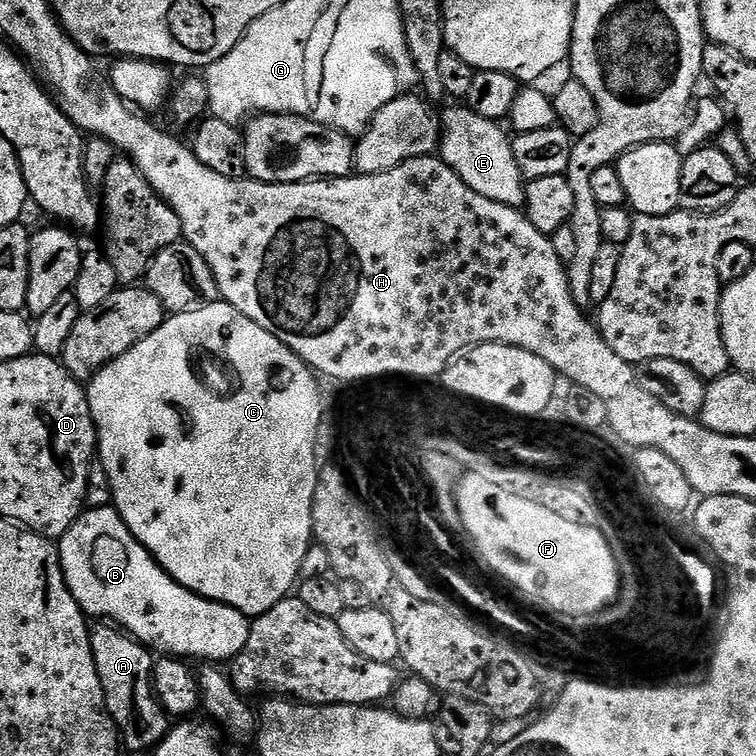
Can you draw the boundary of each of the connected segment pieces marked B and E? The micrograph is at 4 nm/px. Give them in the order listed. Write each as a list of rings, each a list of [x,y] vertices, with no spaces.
[[[115,507],[88,508],[81,512],[74,526],[70,526],[70,530],[60,537],[58,551],[68,589],[79,602],[80,609],[89,617],[96,616],[92,618],[123,628],[145,648],[157,653],[160,651],[160,654],[172,658],[197,656],[200,662],[228,662],[242,650],[246,635],[245,616],[217,600],[207,600],[204,596],[186,590],[177,580],[172,579],[138,543],[134,534],[130,534],[126,522],[116,513]]]
[[[467,106],[448,107],[452,108],[446,109],[444,117],[438,120],[442,129],[438,136],[439,159],[450,166],[450,170],[454,170],[454,174],[458,174],[458,178],[470,186],[470,190],[482,194],[482,198],[513,206],[523,205],[525,181],[520,175],[518,164],[514,162],[509,133],[504,133],[497,121],[482,118]]]

